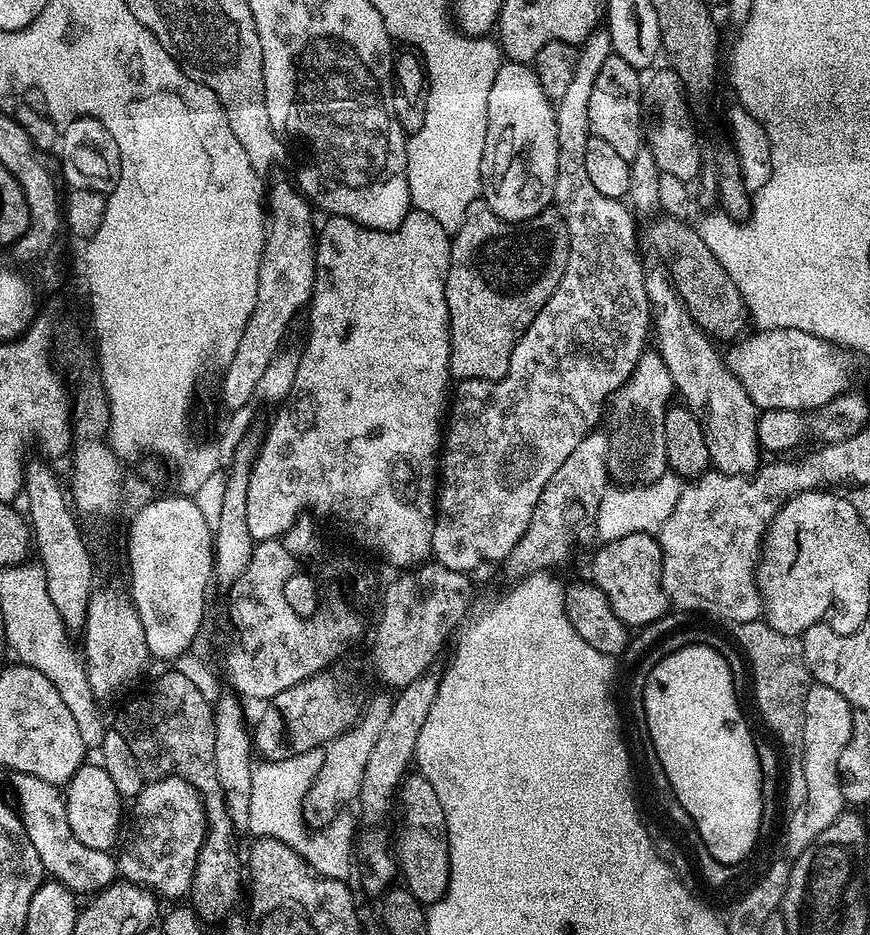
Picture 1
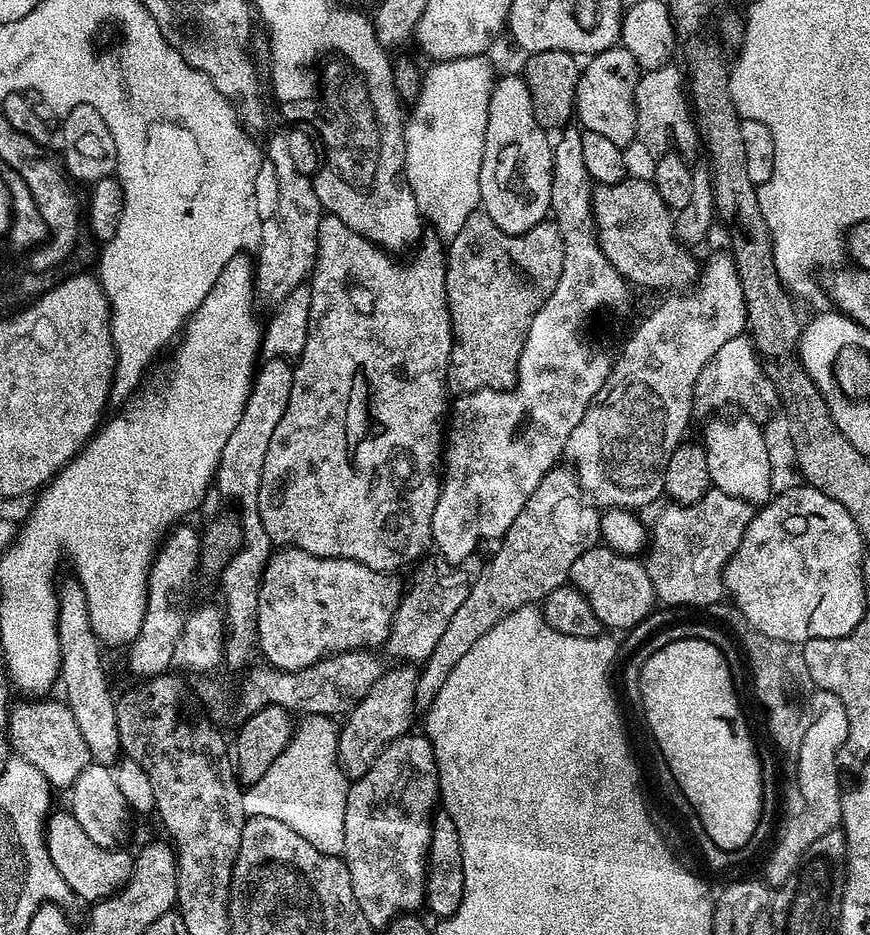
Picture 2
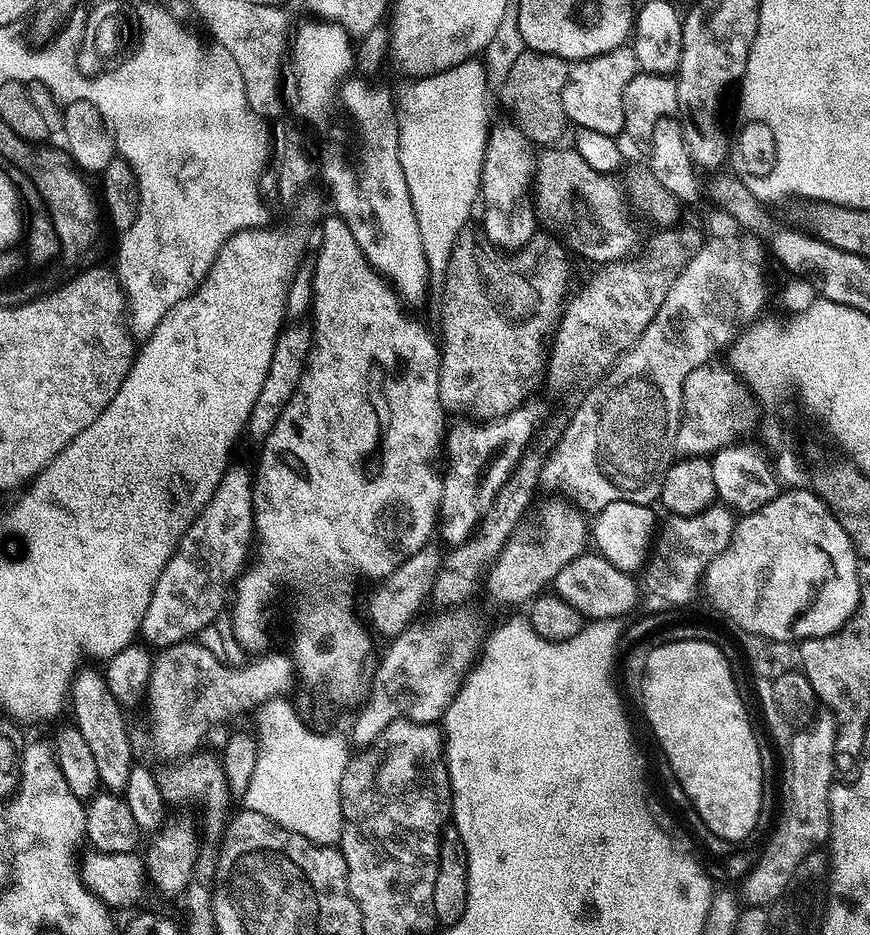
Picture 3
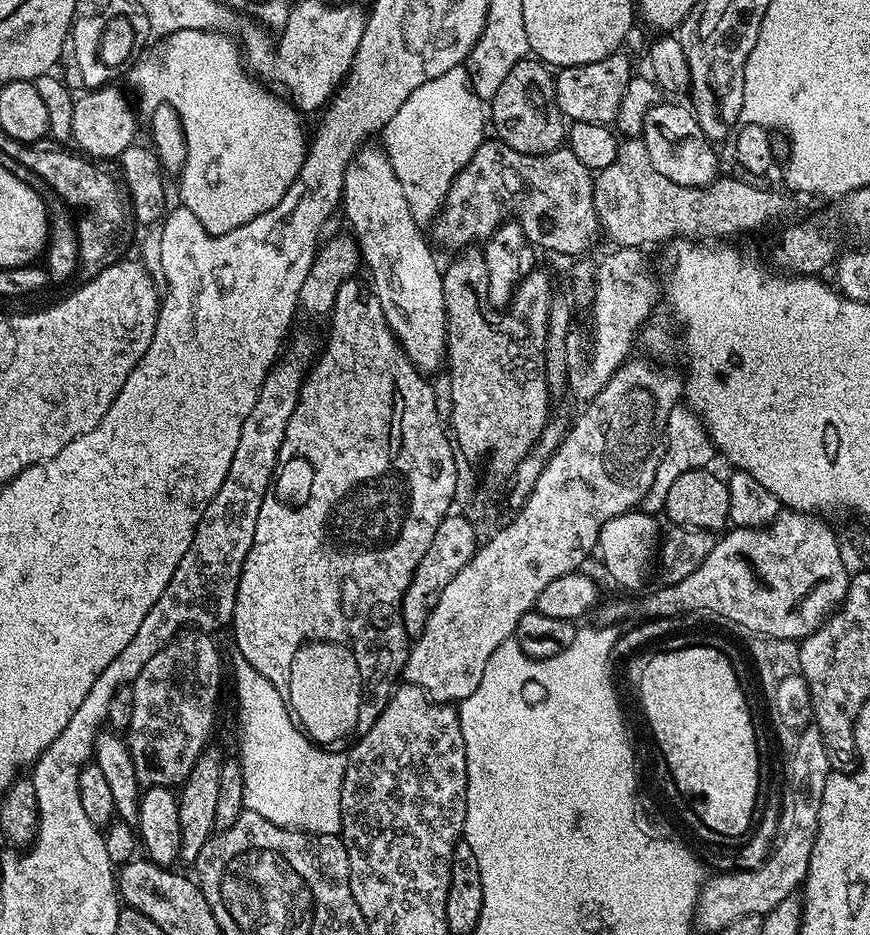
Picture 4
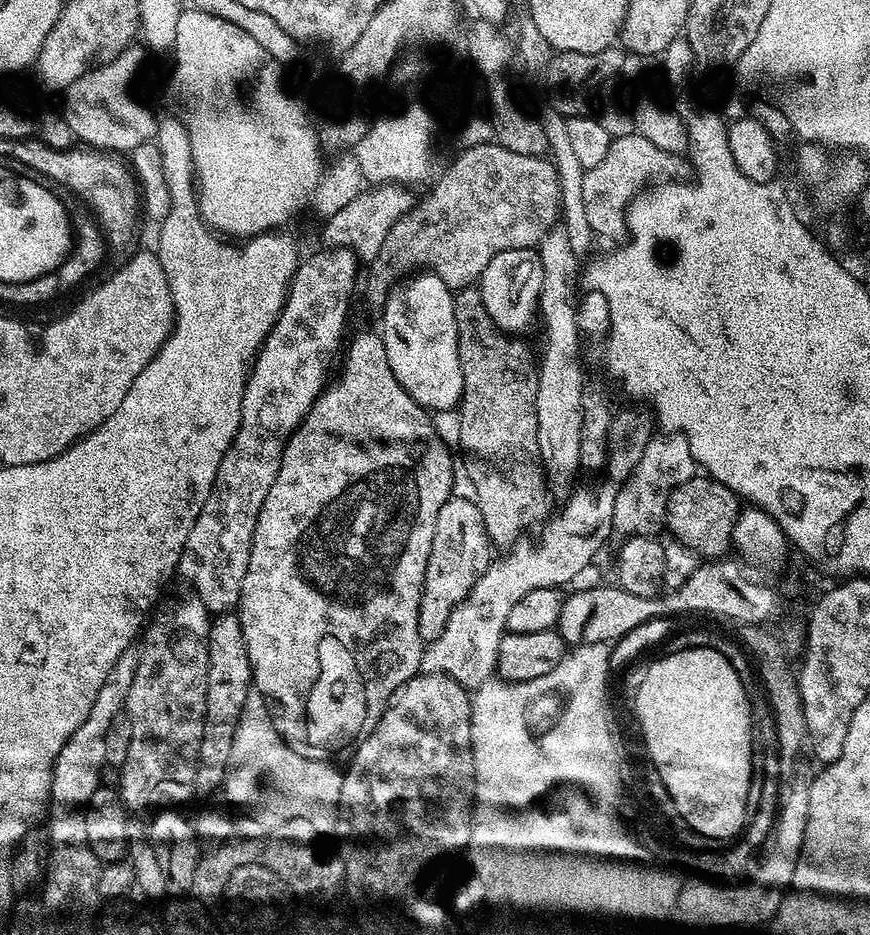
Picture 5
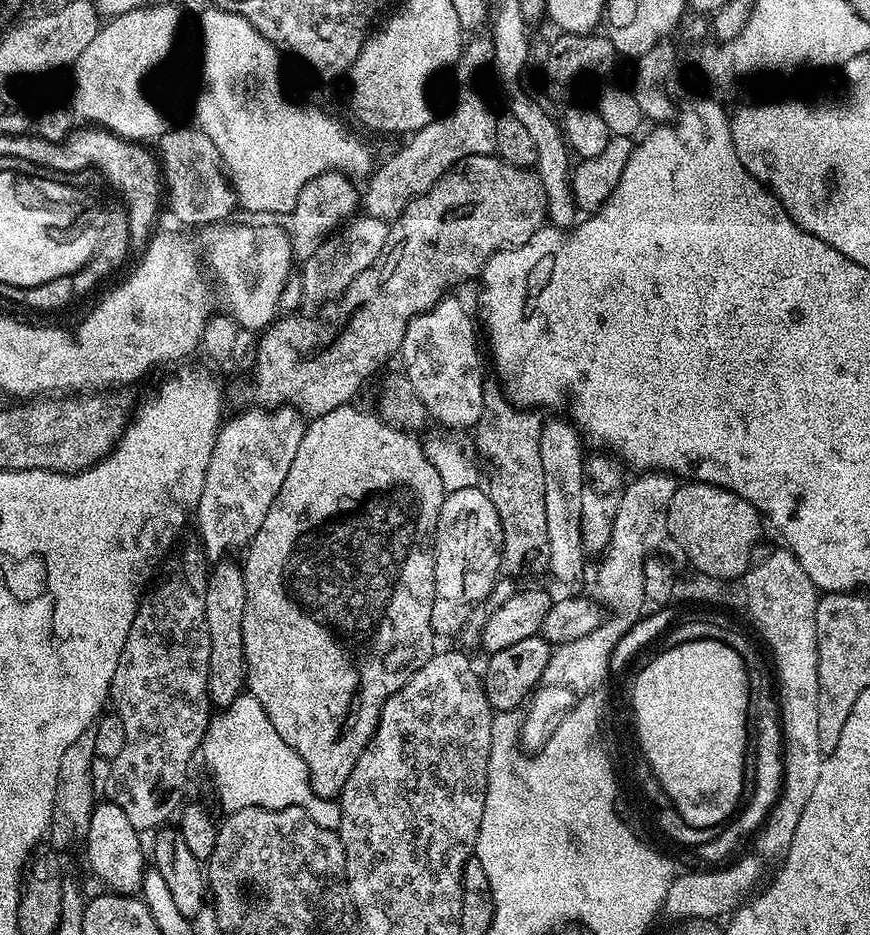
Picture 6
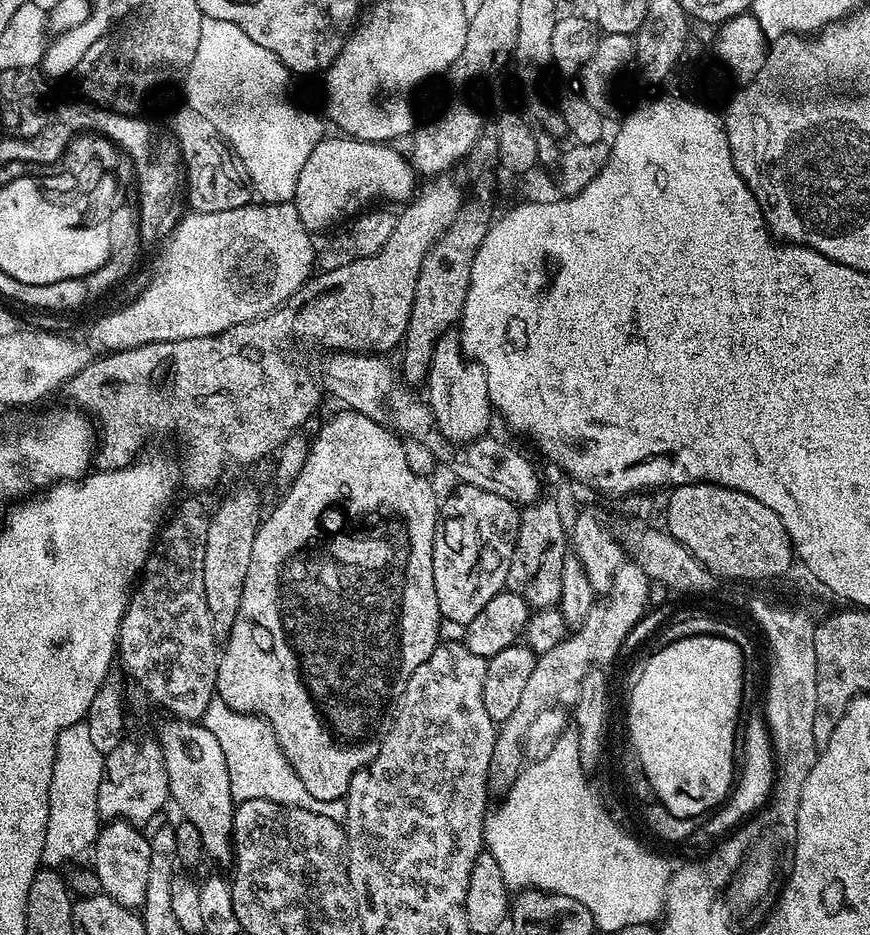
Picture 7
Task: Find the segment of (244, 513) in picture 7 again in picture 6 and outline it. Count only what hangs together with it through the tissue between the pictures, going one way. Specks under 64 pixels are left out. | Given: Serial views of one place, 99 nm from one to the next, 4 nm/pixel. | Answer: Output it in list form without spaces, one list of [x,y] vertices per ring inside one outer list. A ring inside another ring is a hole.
[[[220,562],[209,571],[206,586],[206,631],[210,634],[208,698],[223,710],[245,691],[248,667],[242,646],[242,618],[246,614],[246,582],[239,563]]]

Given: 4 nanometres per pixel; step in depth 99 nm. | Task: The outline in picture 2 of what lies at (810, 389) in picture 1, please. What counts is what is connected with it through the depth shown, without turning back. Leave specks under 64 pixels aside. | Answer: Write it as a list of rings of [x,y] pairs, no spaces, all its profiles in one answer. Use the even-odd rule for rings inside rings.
[[[744,334],[725,342],[715,352],[714,358],[710,358],[706,366],[702,366],[702,374],[698,374],[694,382],[692,406],[697,417],[711,417],[715,413],[712,412],[715,408],[724,408],[727,404],[741,404],[744,407],[741,409],[752,417],[755,424],[761,426],[767,423],[771,416],[781,411],[774,382],[765,374],[755,344]]]

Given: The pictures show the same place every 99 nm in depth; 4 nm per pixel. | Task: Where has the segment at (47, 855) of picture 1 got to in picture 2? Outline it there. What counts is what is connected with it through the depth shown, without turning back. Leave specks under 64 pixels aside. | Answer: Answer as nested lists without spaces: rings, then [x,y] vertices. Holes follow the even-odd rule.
[[[53,811],[49,815],[46,821],[46,839],[48,853],[54,866],[58,866],[58,874],[66,878],[66,884],[79,899],[81,896],[87,902],[105,900],[107,896],[116,895],[132,876],[133,853],[98,846],[93,839],[86,836],[86,831],[82,830],[71,811]]]

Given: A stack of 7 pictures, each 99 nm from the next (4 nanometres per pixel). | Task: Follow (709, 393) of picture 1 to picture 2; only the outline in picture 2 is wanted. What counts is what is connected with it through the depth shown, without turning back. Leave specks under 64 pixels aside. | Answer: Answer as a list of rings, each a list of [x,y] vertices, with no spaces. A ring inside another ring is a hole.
[[[739,414],[733,420],[707,421],[702,443],[706,454],[706,466],[710,466],[712,487],[730,494],[734,498],[742,498],[742,502],[753,506],[763,506],[772,499],[774,491],[771,484],[770,459],[766,454],[761,425],[755,424],[752,417]]]

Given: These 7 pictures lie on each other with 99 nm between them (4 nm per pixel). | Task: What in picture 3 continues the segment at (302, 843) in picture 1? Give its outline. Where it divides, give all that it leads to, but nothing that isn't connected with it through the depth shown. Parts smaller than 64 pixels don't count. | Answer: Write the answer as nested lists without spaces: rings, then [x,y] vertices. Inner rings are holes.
[[[275,698],[265,701],[255,709],[256,728],[256,761],[254,762],[254,778],[250,778],[250,786],[242,798],[242,804],[249,812],[257,812],[270,818],[278,826],[290,830],[294,834],[302,834],[315,844],[329,846],[339,845],[340,837],[345,835],[346,825],[340,812],[340,787],[342,774],[350,759],[350,744],[340,736],[327,736],[324,732],[311,732],[304,725],[302,717],[296,713],[294,705],[288,698]]]

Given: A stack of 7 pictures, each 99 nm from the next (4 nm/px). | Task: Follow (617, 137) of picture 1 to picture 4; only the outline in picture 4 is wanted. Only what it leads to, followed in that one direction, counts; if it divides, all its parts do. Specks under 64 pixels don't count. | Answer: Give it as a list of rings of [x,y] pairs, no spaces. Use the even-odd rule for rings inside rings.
[[[621,50],[598,62],[586,62],[582,66],[559,69],[556,77],[556,101],[560,113],[572,122],[594,122],[615,125],[622,94],[633,83],[632,60]]]

